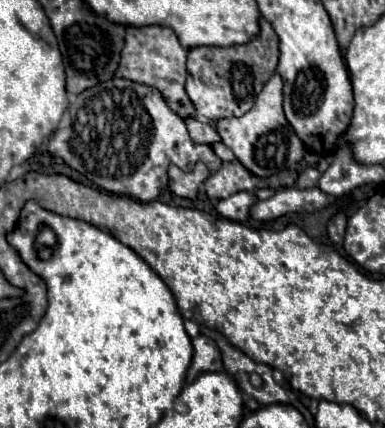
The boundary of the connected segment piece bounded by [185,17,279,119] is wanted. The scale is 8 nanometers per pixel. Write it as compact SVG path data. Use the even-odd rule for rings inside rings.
M263 17L259 19L259 23L261 23L259 35L245 45L233 45L227 49L225 47L193 47L193 49L189 49L187 71L191 71L191 73L187 77L185 89L201 119L223 119L223 117L243 115L245 111L249 111L253 107L261 87L269 79L269 63L271 63L271 73L275 71L277 57L279 57L277 33L269 25L269 21L265 21ZM269 41L271 41L271 61L269 61ZM207 61L215 63L215 69L213 69L215 75L211 81L203 79L203 67Z

